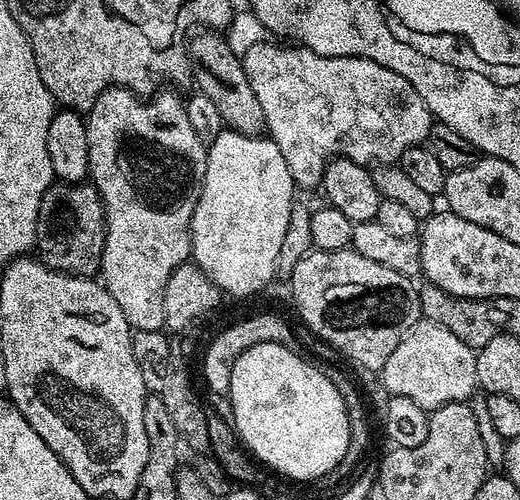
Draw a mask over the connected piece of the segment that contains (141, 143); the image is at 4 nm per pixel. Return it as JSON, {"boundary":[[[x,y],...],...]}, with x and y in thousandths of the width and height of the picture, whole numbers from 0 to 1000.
{"boundary":[[[213,172],[190,192],[181,214],[171,218],[169,238],[165,240],[173,352],[181,374],[188,378],[196,392],[196,416],[204,424],[204,482],[196,502],[192,566],[196,574],[208,580],[208,588],[215,588],[215,596],[223,596],[223,612],[231,612],[231,620],[238,620],[238,636],[248,644],[252,658],[269,664],[302,664],[317,650],[315,580],[323,572],[323,556],[331,556],[331,548],[338,538],[367,518],[365,438],[388,378],[388,358],[396,346],[396,316],[400,310],[398,290],[388,288],[385,276],[377,276],[377,260],[369,260],[369,244],[358,234],[352,194],[310,192],[290,198],[287,204],[275,204],[250,178]]]}

